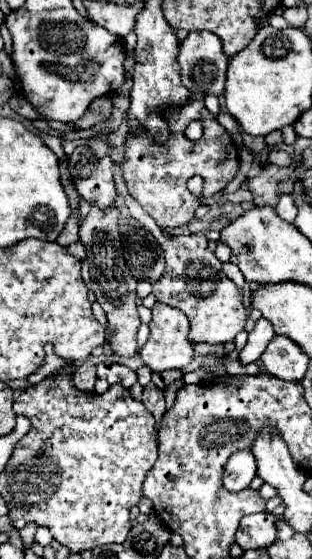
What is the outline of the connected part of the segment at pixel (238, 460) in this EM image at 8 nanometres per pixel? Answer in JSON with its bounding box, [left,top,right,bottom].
[224,449,256,491]

